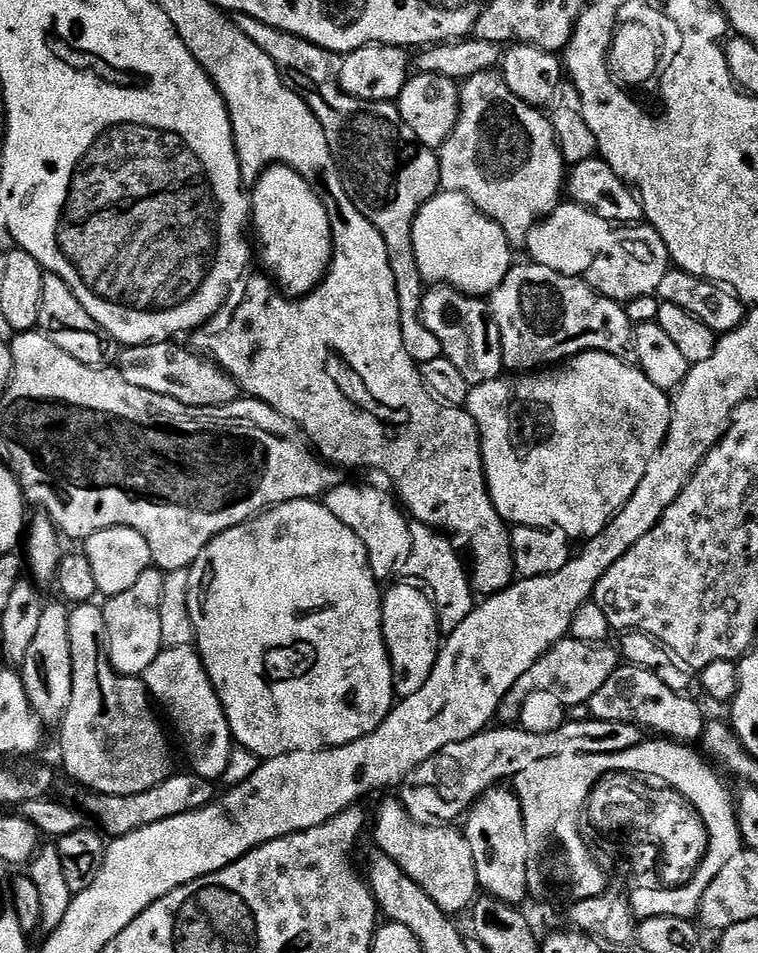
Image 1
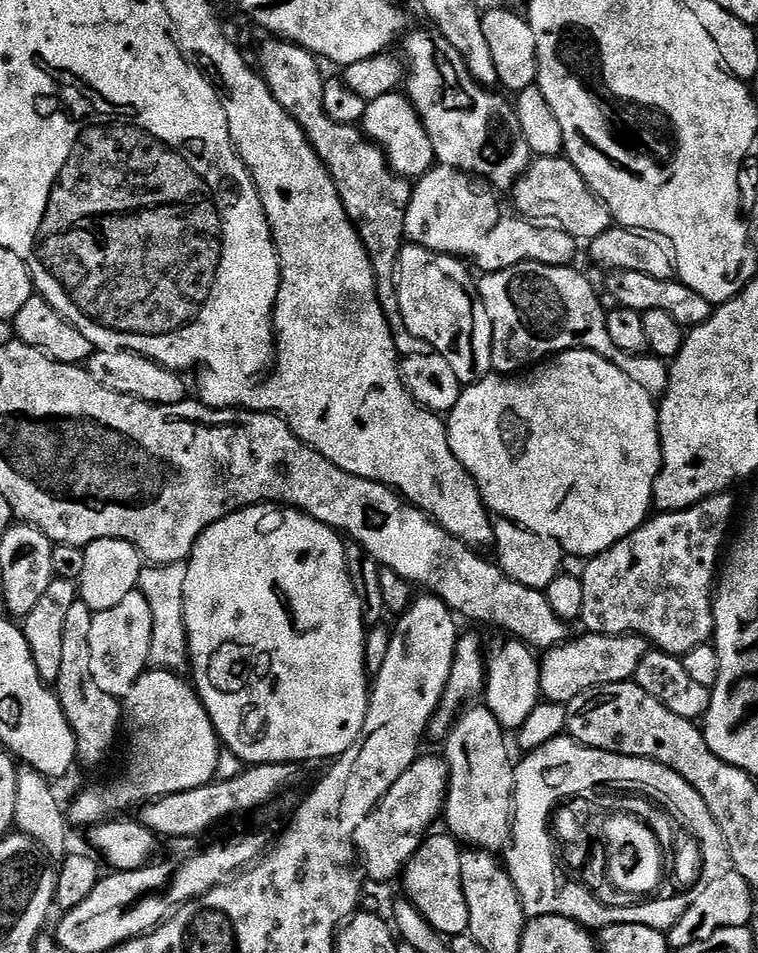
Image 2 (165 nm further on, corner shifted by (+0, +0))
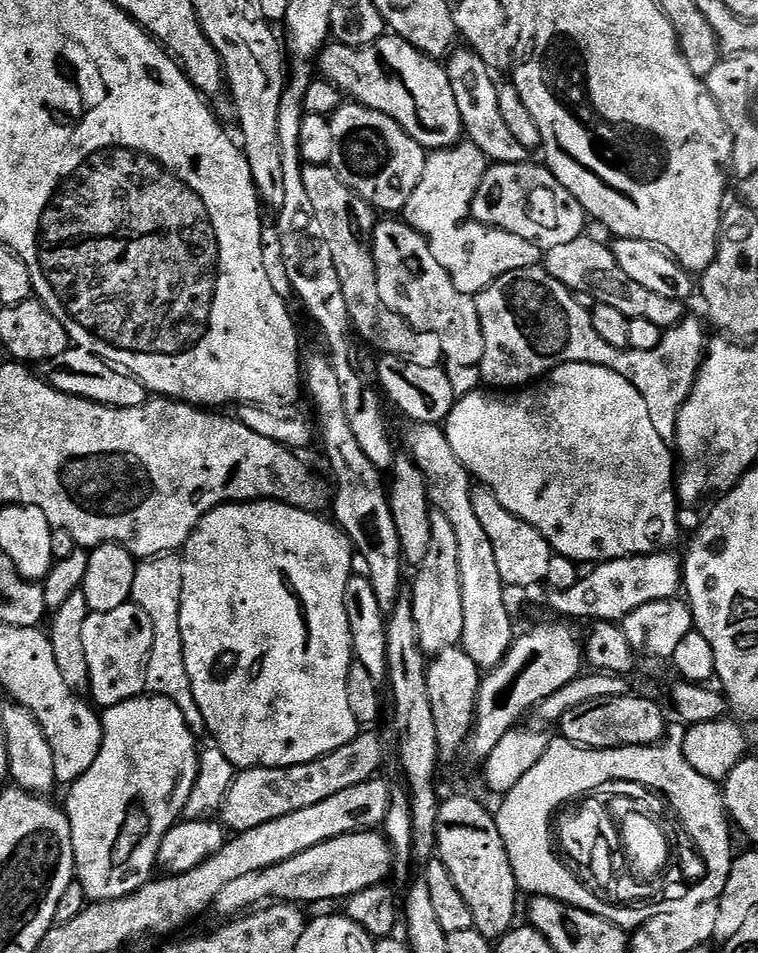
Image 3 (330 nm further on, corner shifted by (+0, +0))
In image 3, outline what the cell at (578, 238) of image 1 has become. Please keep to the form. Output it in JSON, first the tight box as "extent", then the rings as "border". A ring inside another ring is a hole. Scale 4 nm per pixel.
{"extent":[430,222,542,297],"border":[[[465,222],[454,230],[434,234],[430,243],[434,257],[449,272],[454,286],[473,297],[490,287],[502,274],[535,268],[542,260],[542,249],[534,242],[526,242],[526,238],[518,238],[518,234],[510,234],[501,228],[488,228],[475,222]]]}

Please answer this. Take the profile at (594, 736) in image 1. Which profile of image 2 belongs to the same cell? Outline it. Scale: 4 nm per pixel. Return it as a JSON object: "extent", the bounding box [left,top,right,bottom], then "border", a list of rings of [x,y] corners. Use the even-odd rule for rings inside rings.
{"extent":[358,754,448,879],"border":[[[424,754],[417,758],[358,829],[358,860],[370,879],[397,879],[433,831],[432,823],[441,819],[448,799],[448,761],[437,756]]]}

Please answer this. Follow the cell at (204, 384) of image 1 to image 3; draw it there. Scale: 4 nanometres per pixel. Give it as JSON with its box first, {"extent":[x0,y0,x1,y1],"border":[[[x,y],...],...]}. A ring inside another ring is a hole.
{"extent":[42,346,150,408],"border":[[[69,346],[62,354],[58,354],[58,358],[43,361],[42,368],[44,368],[42,369],[44,379],[59,392],[80,396],[82,399],[92,400],[96,404],[106,404],[110,408],[142,406],[150,398],[150,393],[144,387],[143,382],[84,348]]]}

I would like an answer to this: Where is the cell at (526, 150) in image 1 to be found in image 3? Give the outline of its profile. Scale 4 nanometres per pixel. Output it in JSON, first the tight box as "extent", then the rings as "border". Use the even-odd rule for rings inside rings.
{"extent":[318,34,461,150],"border":[[[385,34],[373,44],[360,48],[329,42],[320,51],[318,72],[347,95],[349,92],[355,103],[363,104],[365,108],[377,108],[382,114],[394,118],[394,122],[426,150],[450,148],[461,143],[460,111],[454,100],[454,90],[450,90],[447,67],[400,36]]]}

